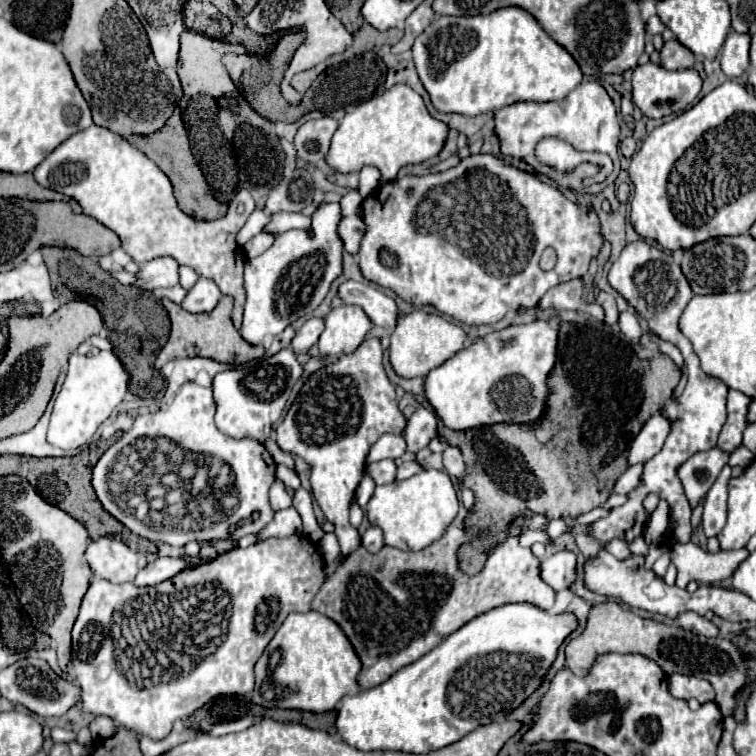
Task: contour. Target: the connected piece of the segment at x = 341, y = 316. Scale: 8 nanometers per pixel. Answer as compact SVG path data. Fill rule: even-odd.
M341 305L325 315L325 329L319 337L321 355L341 357L343 353L353 353L371 329L371 321L365 311L355 305Z

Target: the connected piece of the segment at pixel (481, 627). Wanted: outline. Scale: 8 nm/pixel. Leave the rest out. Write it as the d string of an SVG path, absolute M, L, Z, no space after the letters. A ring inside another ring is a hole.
M513 603L513 605L501 605L501 607L495 607L479 617L475 617L473 621L469 621L467 625L463 625L461 629L457 629L455 633L451 633L449 637L445 637L433 651L429 651L427 655L423 655L421 659L417 659L415 663L409 663L407 667L399 669L395 675L391 675L385 683L377 685L377 687L371 687L371 689L365 689L365 691L359 691L357 695L347 695L341 699L341 705L339 705L339 711L337 711L337 719L335 719L335 727L337 727L337 733L341 735L341 739L355 747L355 749L361 749L361 751L405 751L405 753L429 753L429 751L435 751L435 749L441 749L441 747L447 747L459 739L463 739L467 733L471 733L475 727L479 725L487 725L487 723L497 723L497 721L505 721L505 717L517 709L539 685L541 685L541 679L545 675L545 671L549 669L549 665L553 663L555 659L555 653L559 649L559 645L563 643L563 639L577 627L577 619L575 615L571 613L561 613L561 615L549 615L547 611L539 609L539 607L533 607L529 603Z

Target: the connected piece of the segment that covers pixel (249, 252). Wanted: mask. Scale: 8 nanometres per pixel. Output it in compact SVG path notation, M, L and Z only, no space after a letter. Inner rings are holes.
M259 233L257 237L253 237L253 239L243 247L243 251L245 251L247 257L255 257L255 255L263 253L265 249L269 249L273 241L275 241L275 237L273 237L271 233Z

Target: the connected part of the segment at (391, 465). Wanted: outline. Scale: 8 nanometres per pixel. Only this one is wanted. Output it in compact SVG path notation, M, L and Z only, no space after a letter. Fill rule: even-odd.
M383 459L383 461L377 461L377 463L371 463L367 467L369 475L375 479L377 485L385 485L385 483L393 483L395 481L395 471L397 471L397 465L393 459Z

